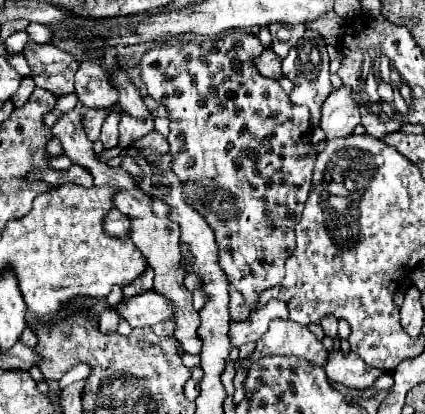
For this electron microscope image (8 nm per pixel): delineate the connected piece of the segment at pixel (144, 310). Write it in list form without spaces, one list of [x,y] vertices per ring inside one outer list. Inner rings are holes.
[[[156,290],[132,296],[114,308],[132,328],[156,326],[160,322],[174,320],[174,304]]]

